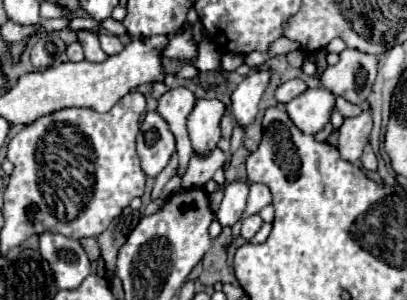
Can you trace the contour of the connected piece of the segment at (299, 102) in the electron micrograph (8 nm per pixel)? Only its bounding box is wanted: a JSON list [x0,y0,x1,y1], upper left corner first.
[286,89,336,135]

